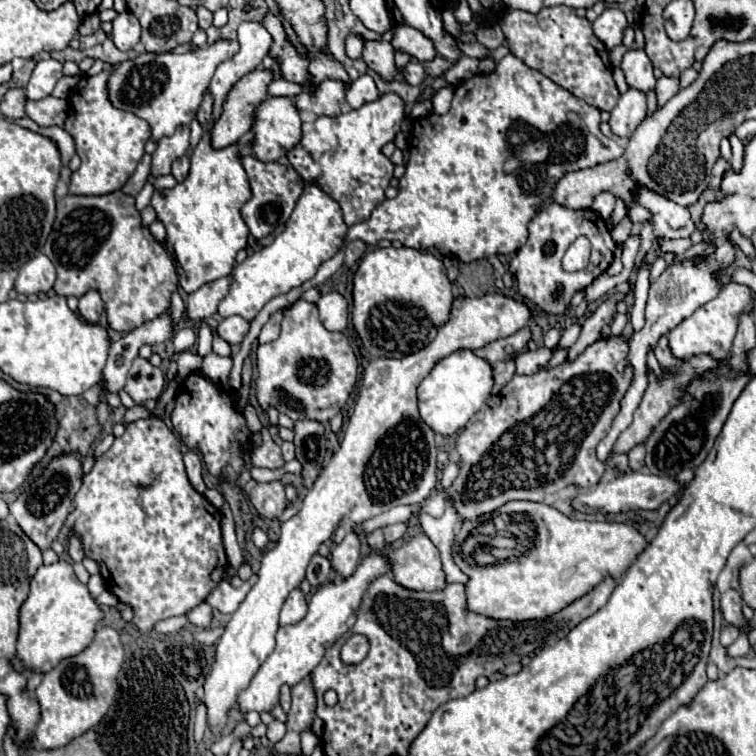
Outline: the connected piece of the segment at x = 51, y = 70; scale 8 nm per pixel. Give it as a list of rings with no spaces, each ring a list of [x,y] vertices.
[[[39,59],[37,67],[27,85],[29,99],[45,99],[55,89],[57,81],[63,77],[63,65],[55,59]]]

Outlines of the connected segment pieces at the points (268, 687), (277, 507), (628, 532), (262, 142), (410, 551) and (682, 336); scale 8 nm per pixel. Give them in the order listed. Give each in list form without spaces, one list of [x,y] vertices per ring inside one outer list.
[[[369,553],[357,567],[355,575],[339,581],[339,583],[329,583],[321,585],[309,599],[309,611],[307,615],[297,623],[297,625],[287,625],[279,627],[277,631],[277,647],[275,651],[265,659],[265,663],[259,667],[255,673],[251,685],[239,693],[239,711],[241,715],[247,715],[249,711],[273,711],[273,707],[279,705],[279,691],[283,685],[297,685],[301,683],[311,671],[319,665],[323,659],[325,649],[331,645],[331,641],[337,641],[347,629],[353,627],[355,615],[361,603],[361,597],[369,583],[383,575],[387,571],[389,559],[379,555],[379,553]]]
[[[251,479],[245,485],[245,493],[251,499],[253,507],[257,509],[257,513],[265,519],[277,519],[283,513],[283,509],[287,507],[285,487],[279,481],[257,483]]]
[[[509,501],[495,513],[527,513],[537,527],[537,541],[529,553],[513,561],[505,561],[505,565],[479,567],[473,565],[473,561],[465,561],[461,557],[461,541],[465,539],[469,525],[475,527],[473,521],[463,523],[451,553],[457,567],[469,577],[465,585],[467,609],[497,621],[545,619],[553,613],[559,613],[577,597],[583,597],[589,589],[593,589],[605,575],[611,575],[619,581],[635,557],[647,547],[645,537],[631,525],[615,521],[577,521],[543,503]]]
[[[269,97],[253,111],[253,127],[255,133],[251,141],[251,151],[259,161],[277,161],[283,157],[297,141],[301,139],[301,119],[297,109],[293,109],[293,101],[289,97]]]
[[[417,535],[393,549],[391,553],[393,581],[411,591],[441,591],[445,589],[445,575],[437,547],[427,535]]]
[[[727,283],[723,285],[721,293],[699,307],[691,317],[687,317],[683,323],[679,323],[667,337],[669,347],[675,357],[679,359],[691,359],[695,355],[709,355],[713,359],[725,359],[731,353],[731,343],[737,333],[739,315],[753,311],[753,291],[747,285],[739,283]]]

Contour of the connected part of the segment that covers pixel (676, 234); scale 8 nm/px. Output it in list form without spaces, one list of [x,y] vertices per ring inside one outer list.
[[[637,187],[635,199],[639,205],[643,205],[645,209],[651,211],[651,215],[653,215],[651,225],[653,225],[653,233],[657,239],[689,237],[695,231],[695,225],[689,217],[687,207],[673,203],[671,199],[659,195],[657,191],[653,191],[649,187]]]

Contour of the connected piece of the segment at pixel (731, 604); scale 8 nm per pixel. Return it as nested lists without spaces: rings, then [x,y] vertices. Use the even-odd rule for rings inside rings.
[[[727,589],[725,593],[721,593],[721,611],[723,611],[725,621],[735,627],[745,627],[749,631],[743,615],[741,615],[741,605],[743,605],[741,595],[735,589]]]

